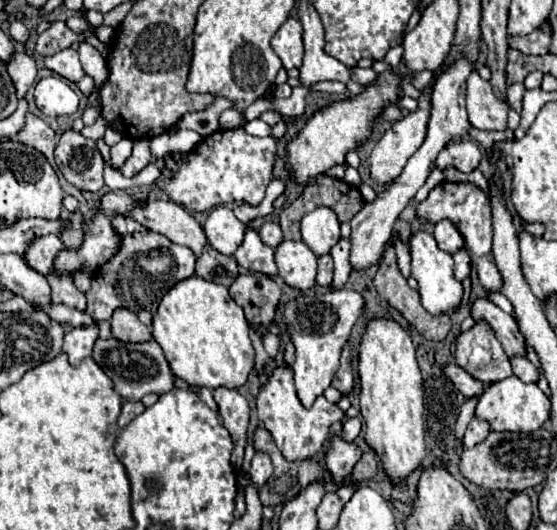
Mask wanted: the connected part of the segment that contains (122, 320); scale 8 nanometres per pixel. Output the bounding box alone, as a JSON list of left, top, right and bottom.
[112,308,152,342]

